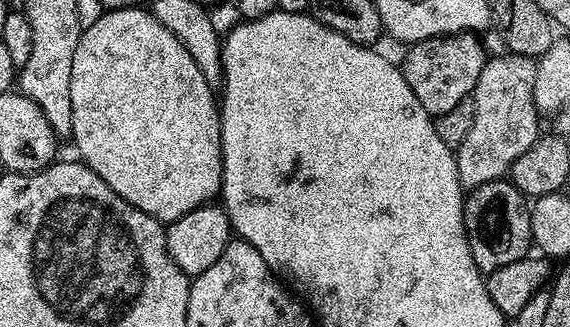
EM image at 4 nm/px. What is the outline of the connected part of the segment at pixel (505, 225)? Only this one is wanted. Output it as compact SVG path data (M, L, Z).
M508 178L487 181L487 185L474 187L465 195L465 232L471 257L482 273L503 269L503 265L530 254L534 246L530 206L527 196Z

